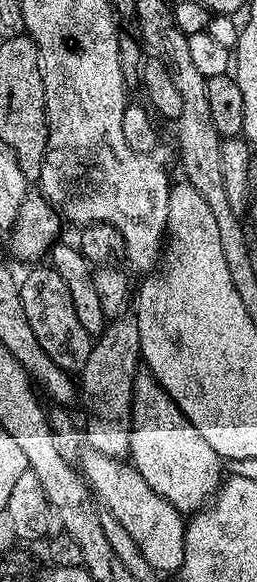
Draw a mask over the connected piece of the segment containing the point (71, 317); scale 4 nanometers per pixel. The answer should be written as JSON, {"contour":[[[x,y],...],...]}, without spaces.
{"contour":[[[35,265],[28,271],[31,272],[21,279],[19,292],[29,329],[33,329],[33,337],[62,371],[82,372],[85,361],[89,361],[93,336],[85,333],[77,312],[73,310],[73,297],[69,297],[69,287],[49,265]]]}

